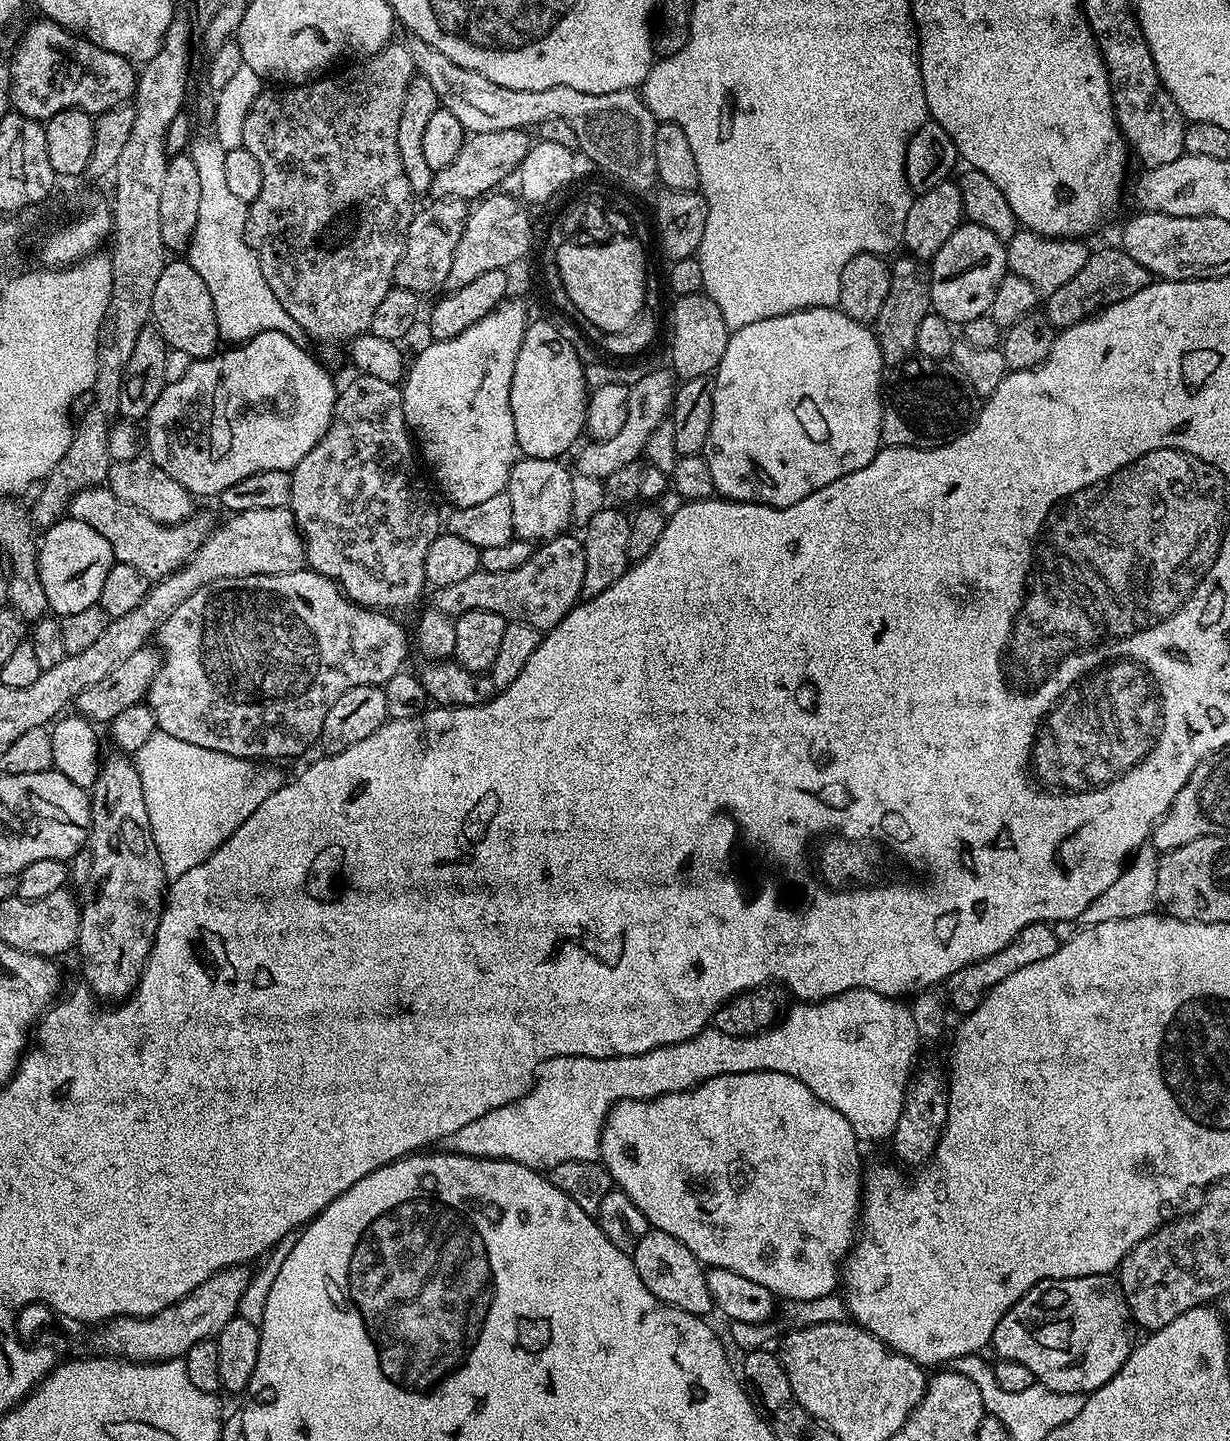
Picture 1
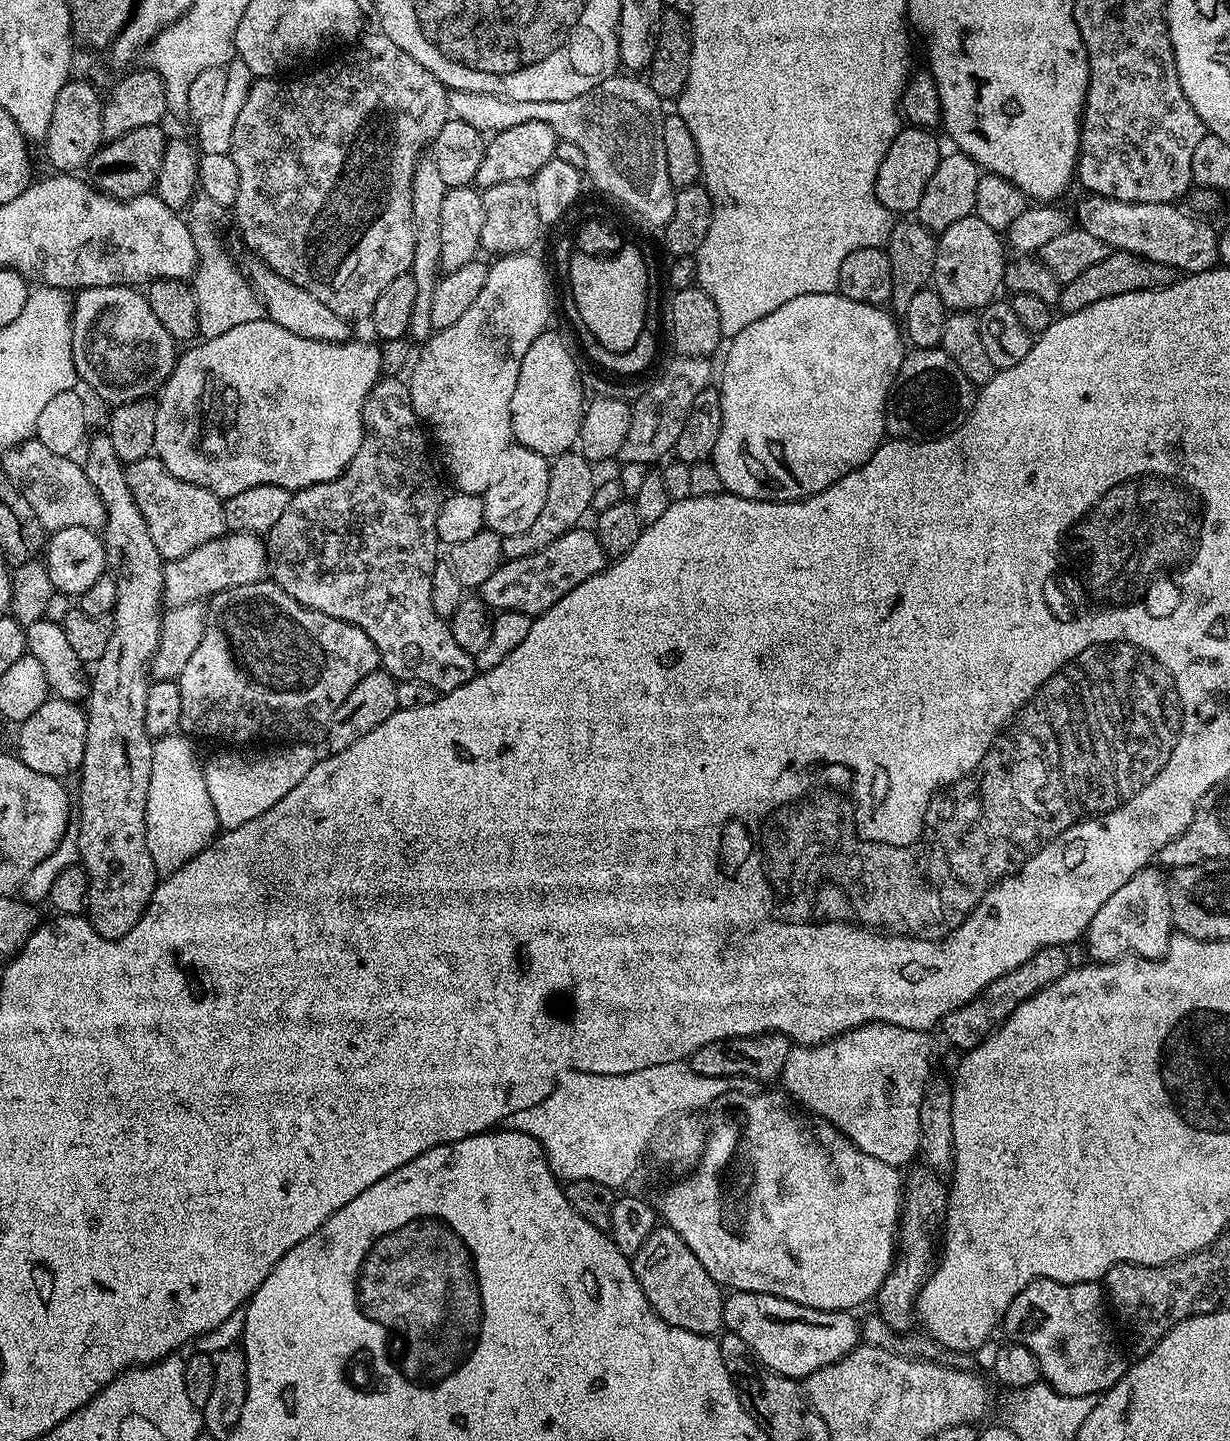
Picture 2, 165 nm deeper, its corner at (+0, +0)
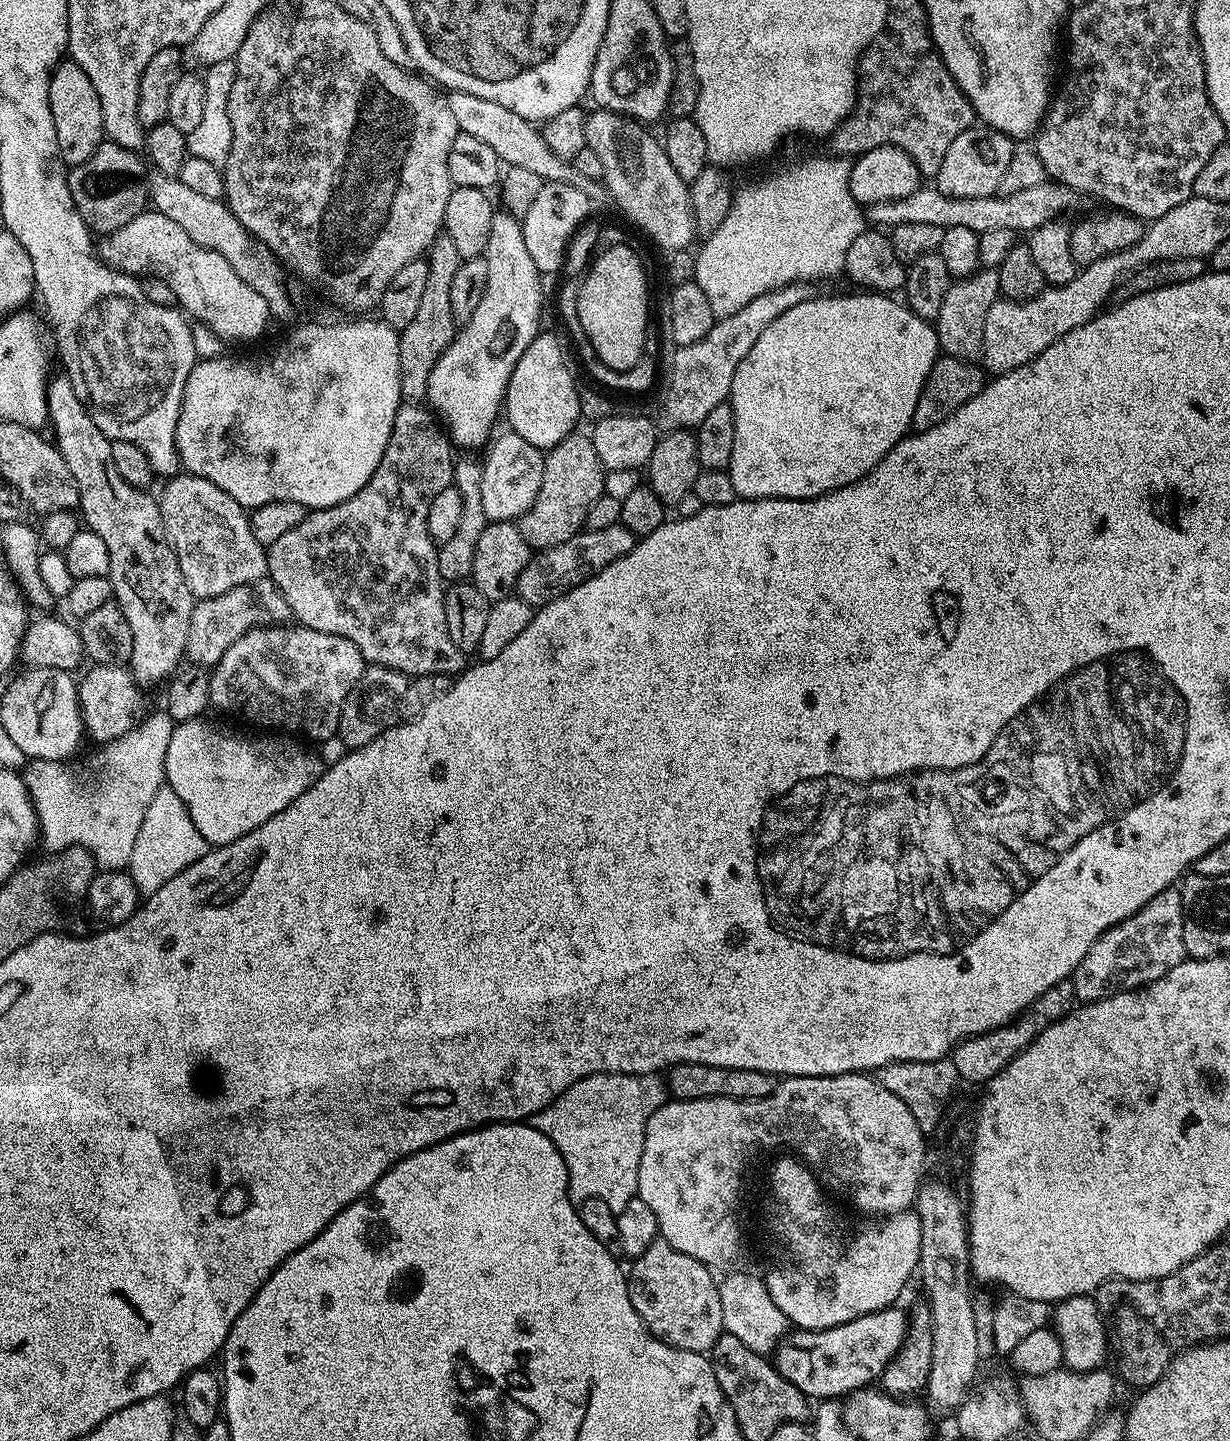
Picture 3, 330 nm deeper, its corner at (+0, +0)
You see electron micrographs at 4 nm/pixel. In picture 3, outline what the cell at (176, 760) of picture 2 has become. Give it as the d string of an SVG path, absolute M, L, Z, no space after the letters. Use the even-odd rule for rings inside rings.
M162 787L154 794L150 806L146 806L146 818L142 822L142 830L138 830L138 838L134 841L134 854L130 858L126 871L134 878L134 886L138 886L141 897L153 896L170 878L182 874L186 866L198 862L210 851L210 846L202 834L198 834L198 826L190 818L182 798L174 794L170 787Z

